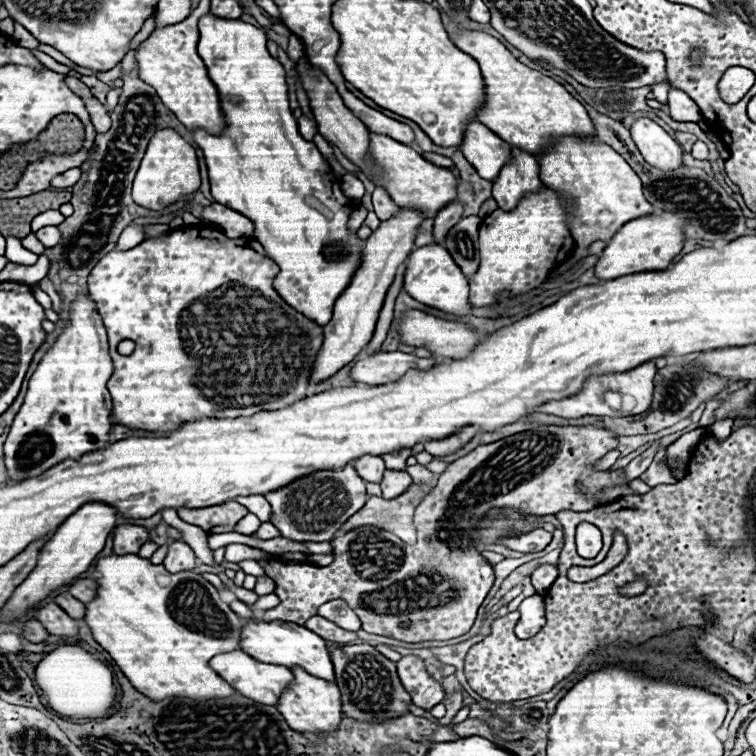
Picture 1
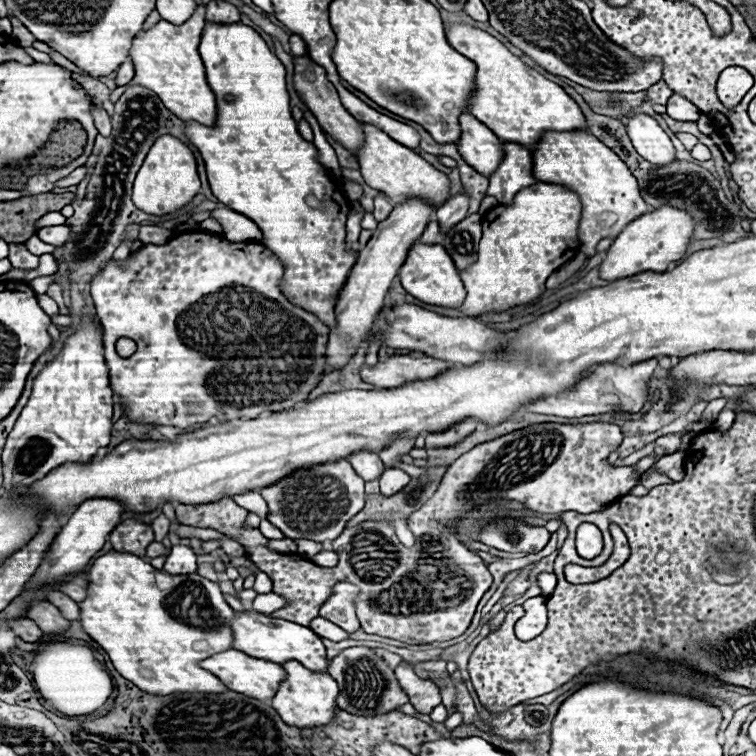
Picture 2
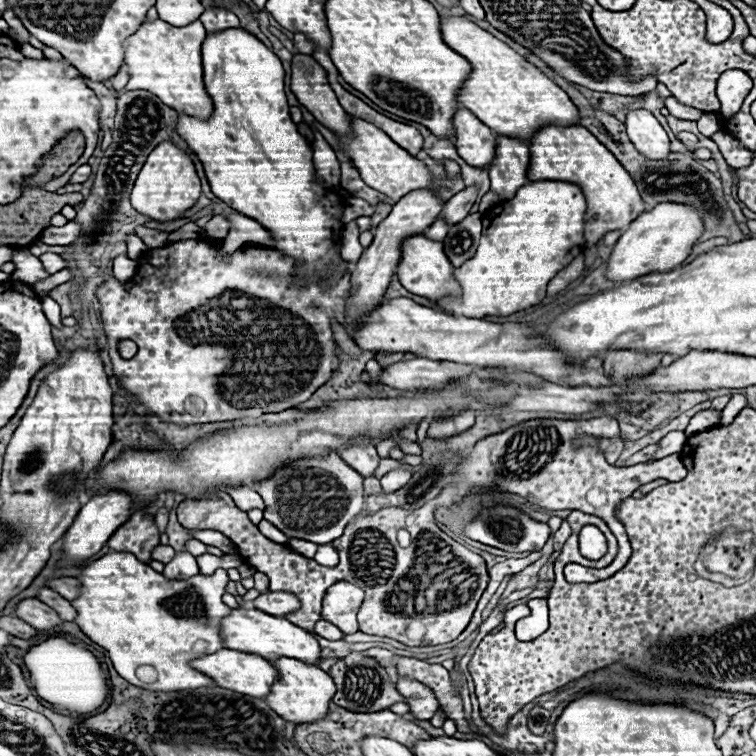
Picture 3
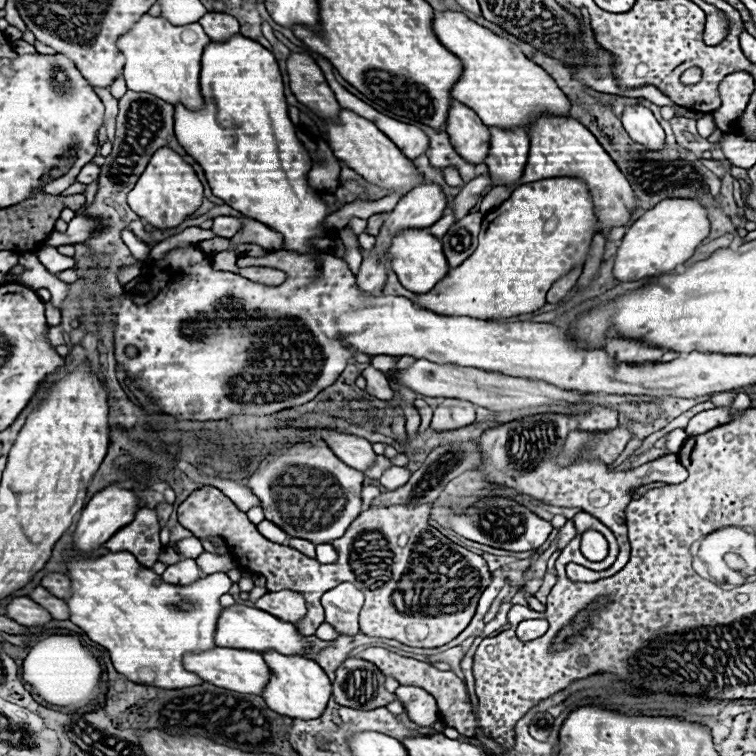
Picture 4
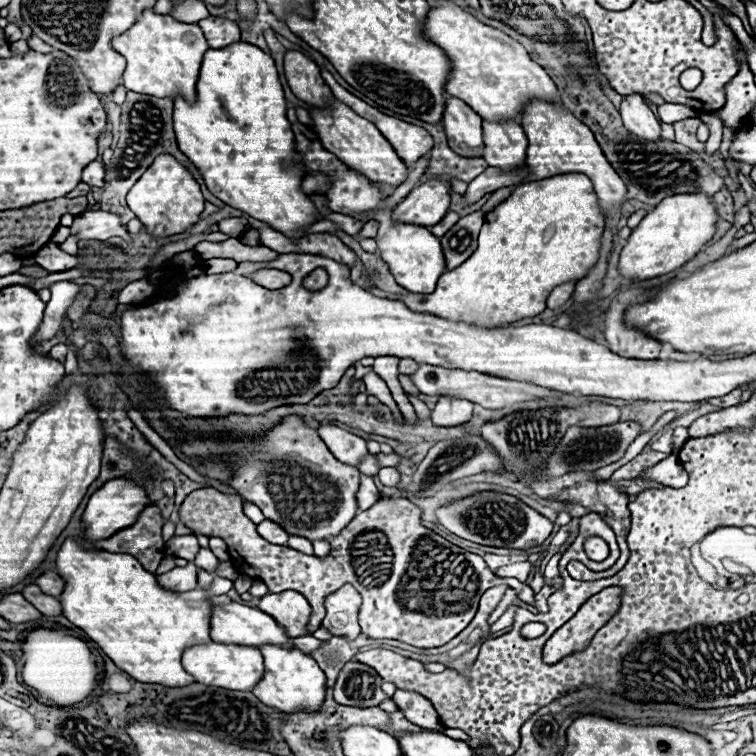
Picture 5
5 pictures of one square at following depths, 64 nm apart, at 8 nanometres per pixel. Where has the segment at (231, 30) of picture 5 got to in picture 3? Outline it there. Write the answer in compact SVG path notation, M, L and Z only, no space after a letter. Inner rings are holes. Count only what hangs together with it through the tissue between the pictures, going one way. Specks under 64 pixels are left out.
M208 8L202 16L200 22L208 32L220 32L228 28L238 28L238 18L236 14L224 10L224 8Z

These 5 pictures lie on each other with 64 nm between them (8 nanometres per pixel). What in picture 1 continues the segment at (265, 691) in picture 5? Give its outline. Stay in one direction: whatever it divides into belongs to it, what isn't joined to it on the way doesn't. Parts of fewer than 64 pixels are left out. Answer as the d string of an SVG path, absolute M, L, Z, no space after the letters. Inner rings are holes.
M292 666L292 674L294 674L294 680L284 688L284 692L276 704L280 714L286 718L288 726L298 732L312 732L312 734L326 732L326 730L332 730L334 726L338 726L338 722L342 718L342 702L340 702L338 686L334 682L308 674L300 666Z

